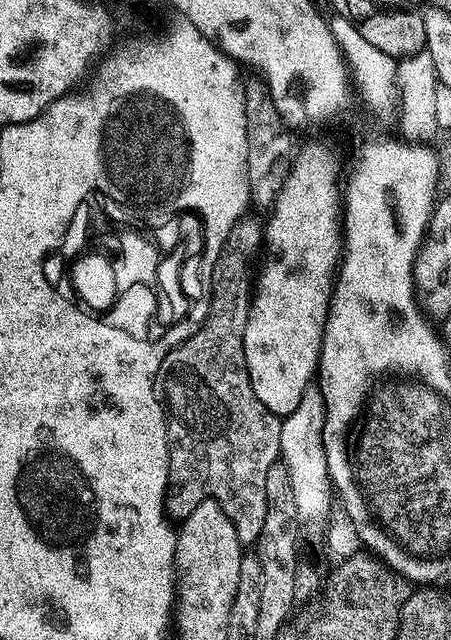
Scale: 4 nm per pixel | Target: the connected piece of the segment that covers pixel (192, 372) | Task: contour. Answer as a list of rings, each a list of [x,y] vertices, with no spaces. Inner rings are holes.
[[[243,216],[232,223],[214,264],[204,323],[165,356],[156,373],[166,407],[167,517],[186,519],[198,504],[212,498],[234,524],[244,548],[255,544],[262,524],[266,524],[266,472],[281,457],[281,415],[270,412],[254,396],[244,351],[248,308],[254,293],[254,263],[263,241],[261,219]]]

